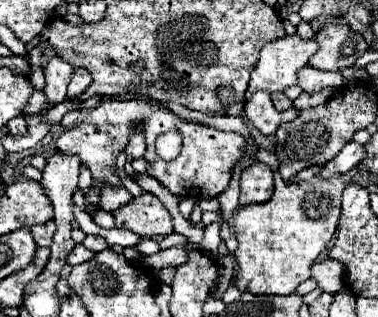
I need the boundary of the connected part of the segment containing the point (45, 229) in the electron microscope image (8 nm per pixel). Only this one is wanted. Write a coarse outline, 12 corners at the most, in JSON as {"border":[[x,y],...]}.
{"border":[[56,224],[38,226],[38,246],[50,246]]}

